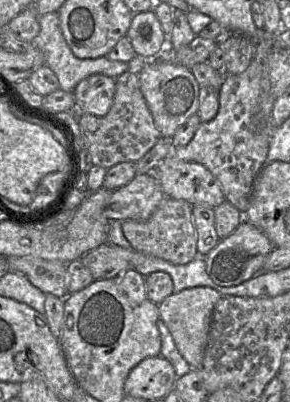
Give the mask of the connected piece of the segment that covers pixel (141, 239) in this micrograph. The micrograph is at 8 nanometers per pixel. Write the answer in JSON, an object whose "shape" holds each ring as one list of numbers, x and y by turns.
{"shape":[[165,197,152,215,144,221,122,221,122,232,132,249,175,265,192,261,197,255,197,234,193,222,193,205,185,200]]}

